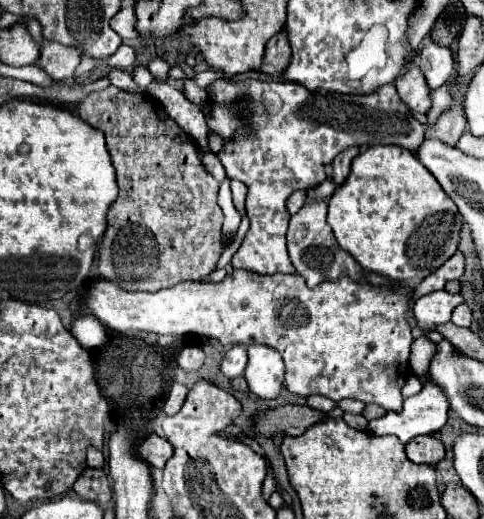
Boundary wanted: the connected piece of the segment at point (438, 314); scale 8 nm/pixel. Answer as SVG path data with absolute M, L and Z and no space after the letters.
M437 290L427 296L421 296L413 308L419 328L433 330L433 326L449 322L453 308L459 306L461 302L465 302L461 294L449 294L445 290Z

